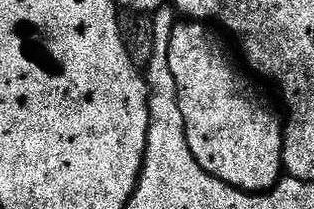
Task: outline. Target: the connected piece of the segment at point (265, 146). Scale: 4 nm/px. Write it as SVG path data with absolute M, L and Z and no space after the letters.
M179 21L175 28L169 31L171 40L169 41L169 69L173 69L173 81L177 81L177 97L181 105L181 117L185 117L185 137L189 141L189 149L193 153L193 157L197 157L197 161L203 168L215 175L221 181L225 181L229 185L233 185L242 191L253 191L262 193L271 190L271 188L279 184L280 179L284 178L283 170L283 129L284 124L270 111L269 108L263 107L263 103L259 99L254 99L247 92L247 79L241 72L235 68L233 60L227 56L227 51L223 48L223 43L219 40L220 32L214 26L208 25L203 21Z

